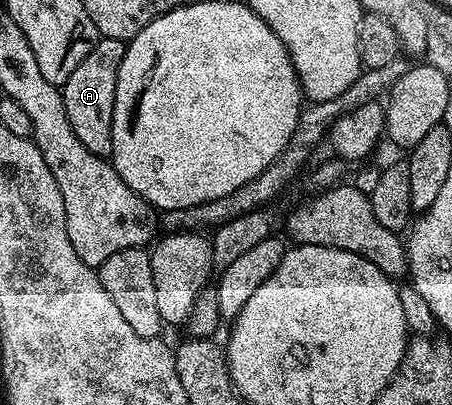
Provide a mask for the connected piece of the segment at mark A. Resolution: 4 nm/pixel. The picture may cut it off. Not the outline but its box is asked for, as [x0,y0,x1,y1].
[60,37,127,159]

